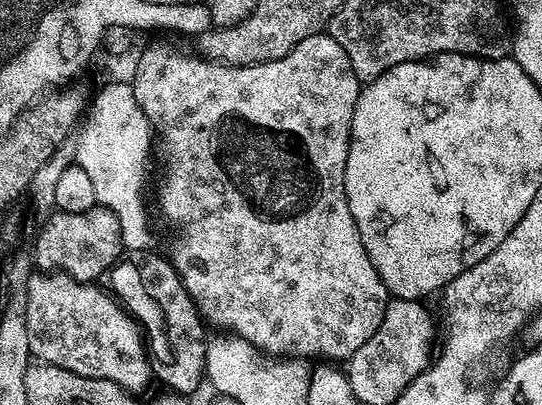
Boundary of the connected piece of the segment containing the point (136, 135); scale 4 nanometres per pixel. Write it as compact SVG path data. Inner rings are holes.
M129 81L110 82L95 98L93 95L77 134L78 143L72 146L73 157L88 172L98 205L111 210L120 220L123 247L130 252L147 249L146 204L142 200L142 174L138 166L150 158L152 127L136 100L133 85Z

